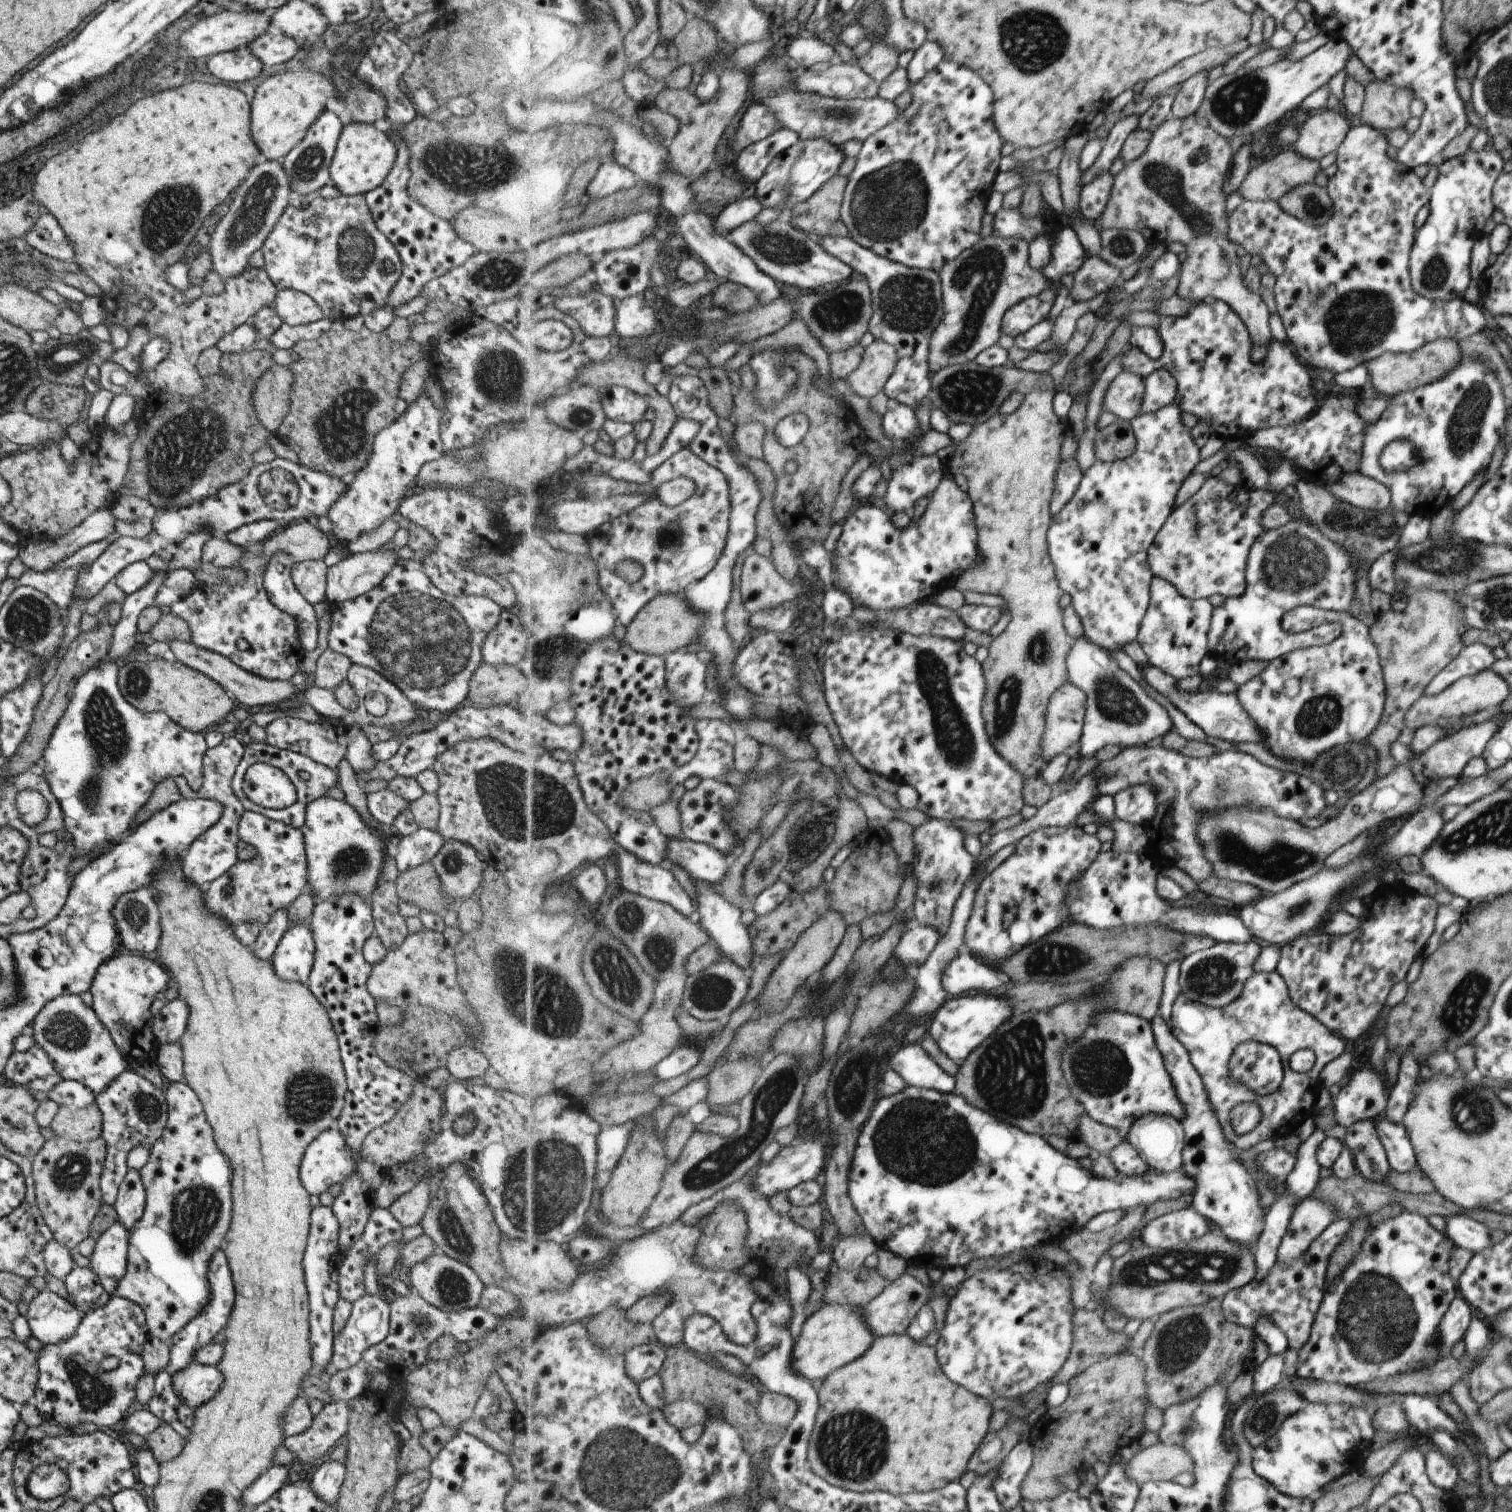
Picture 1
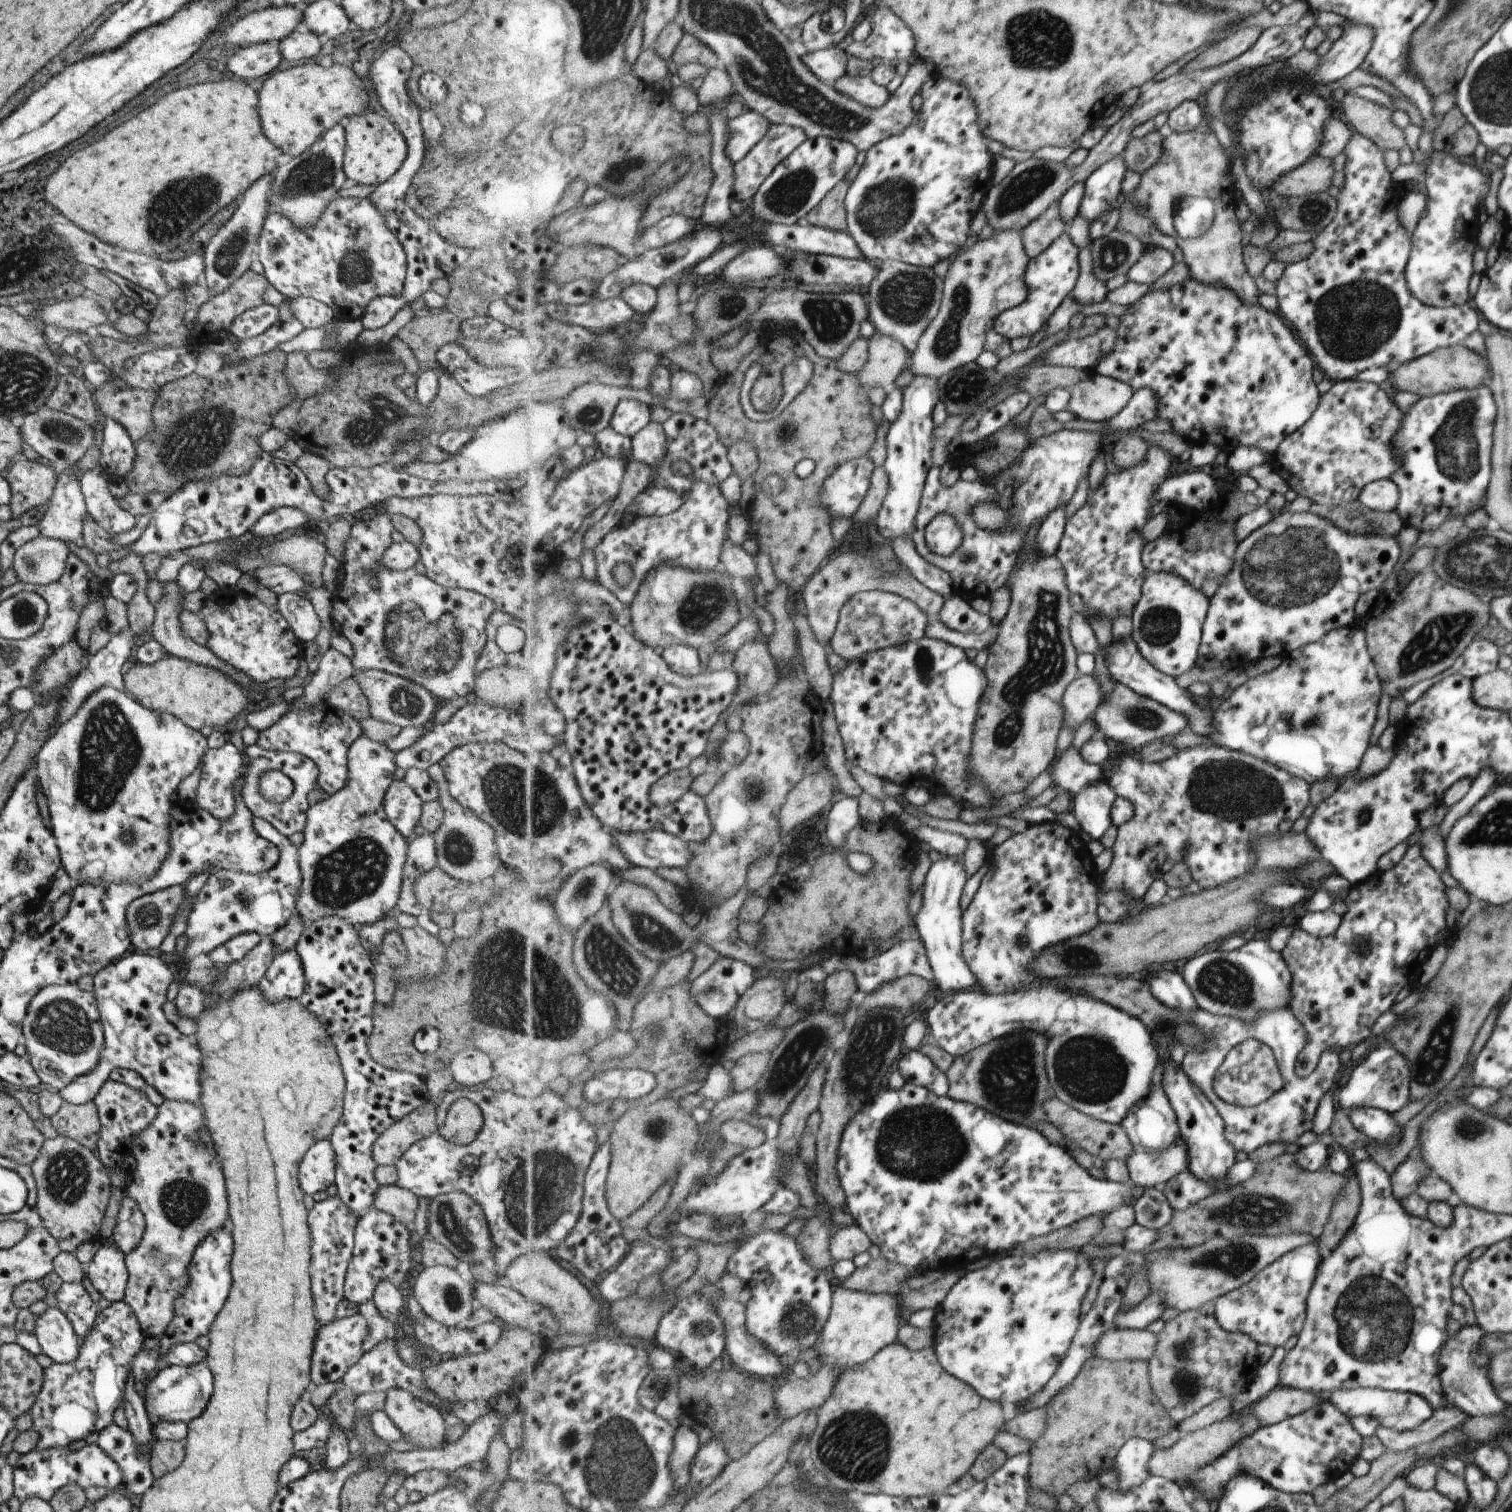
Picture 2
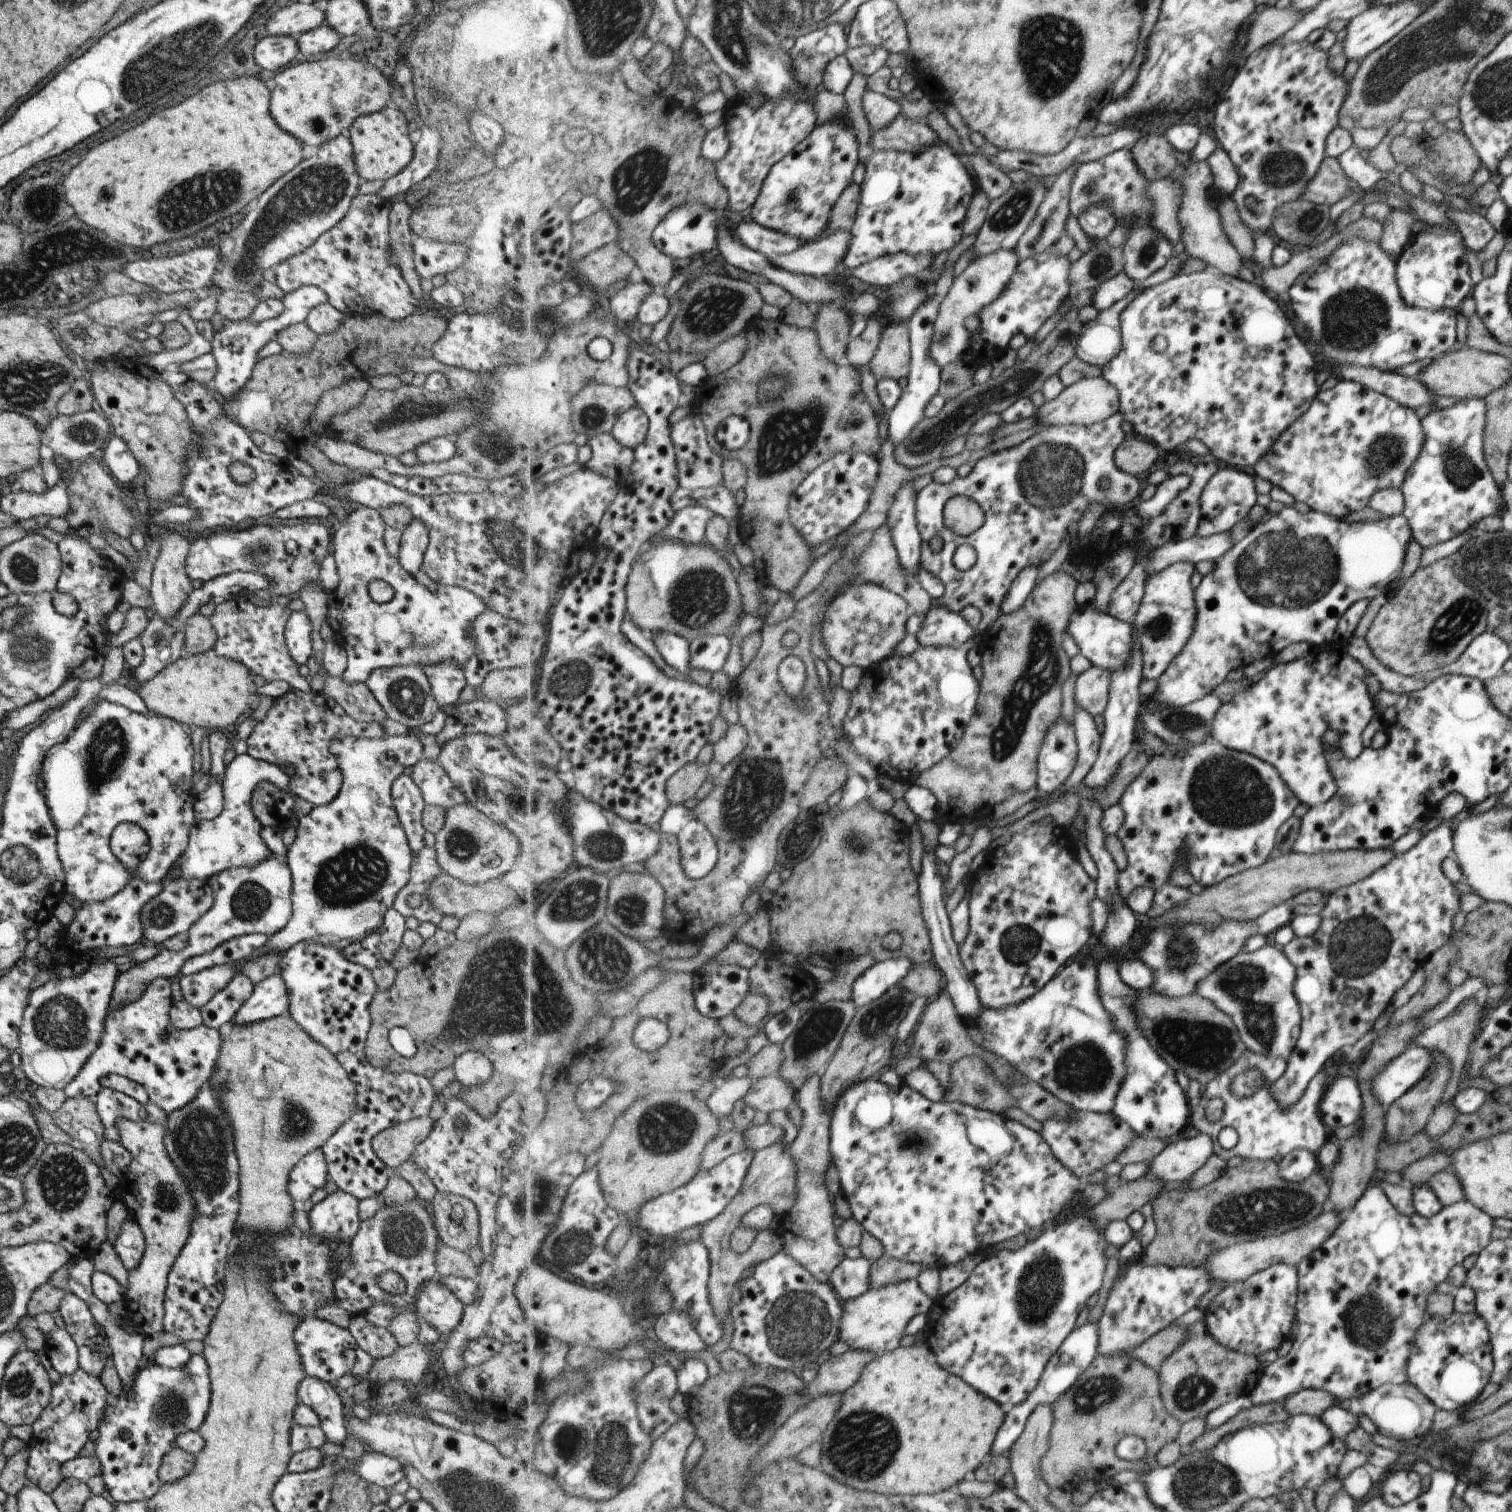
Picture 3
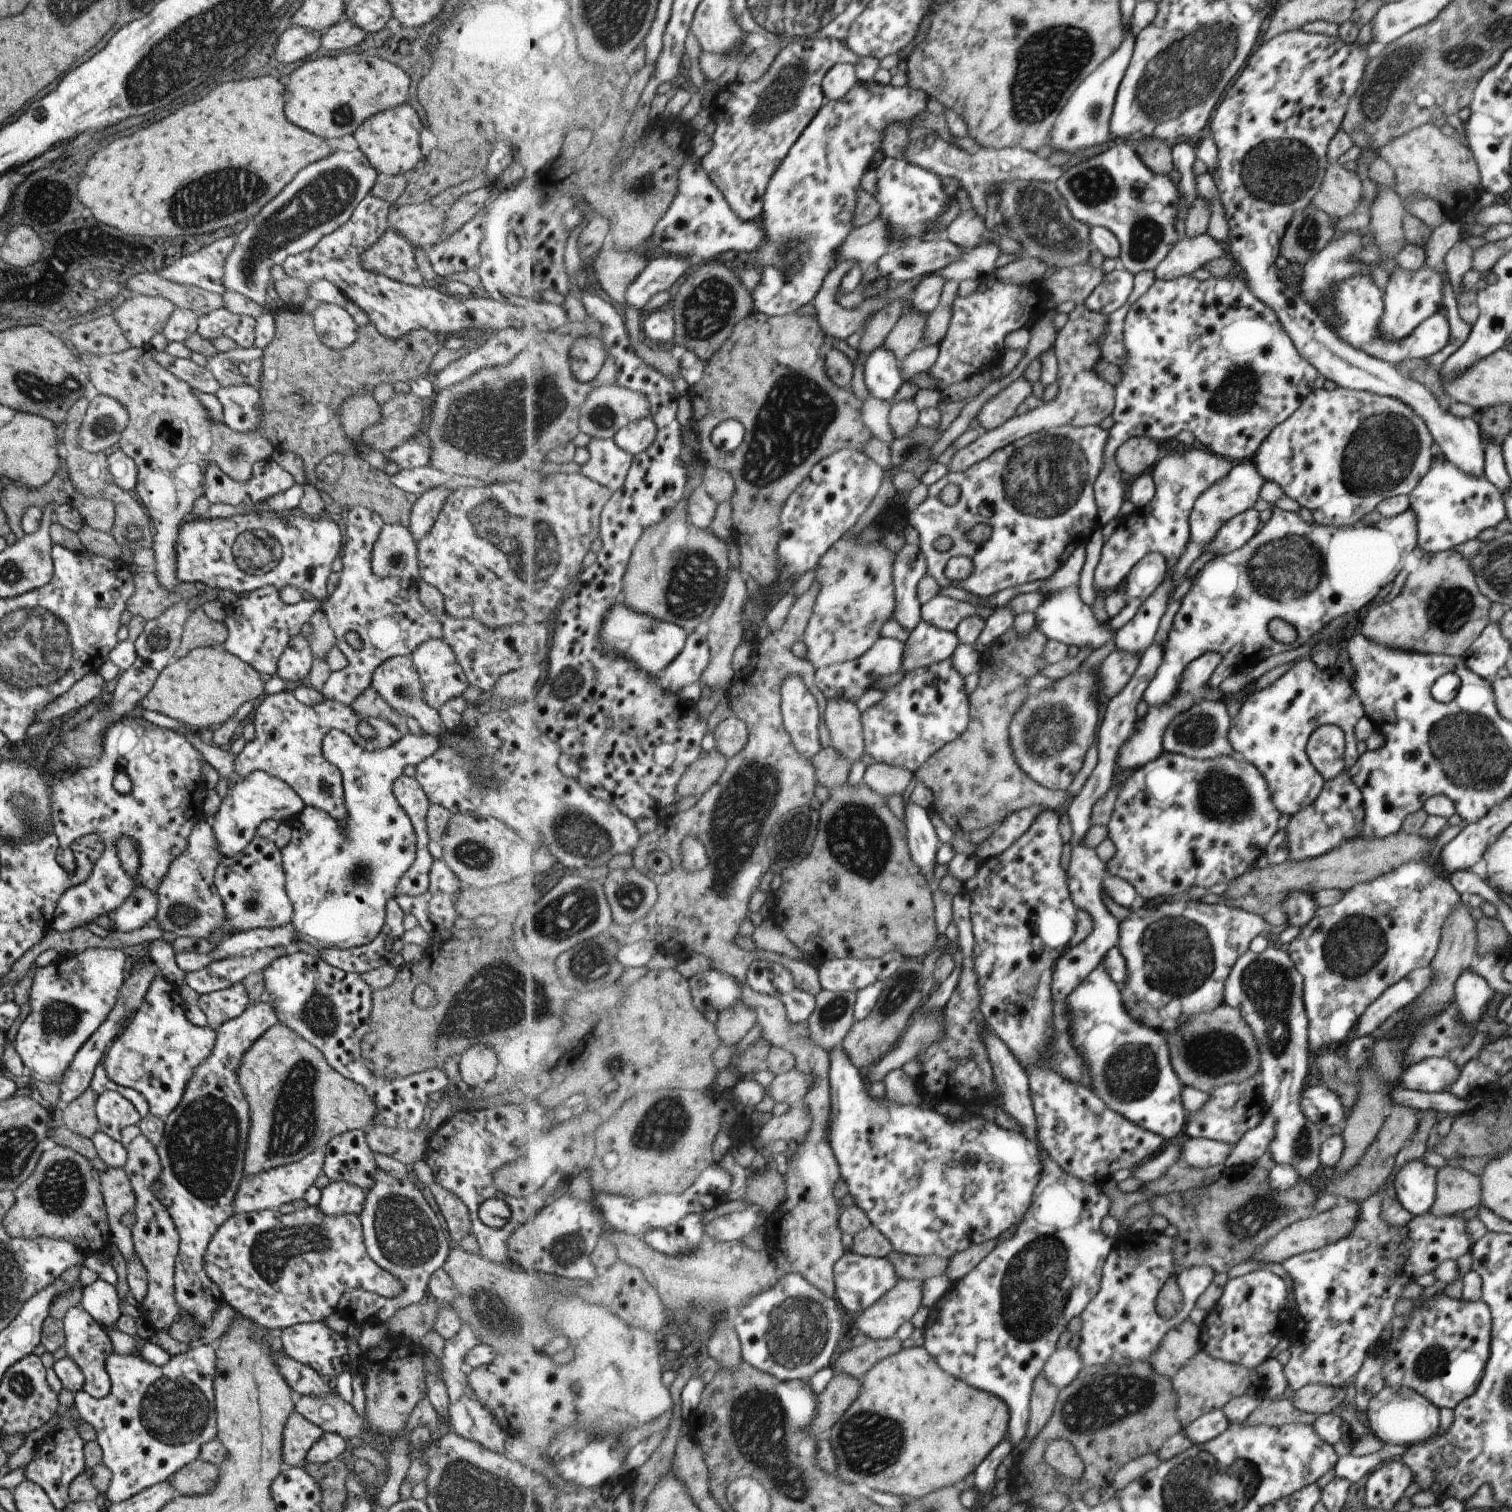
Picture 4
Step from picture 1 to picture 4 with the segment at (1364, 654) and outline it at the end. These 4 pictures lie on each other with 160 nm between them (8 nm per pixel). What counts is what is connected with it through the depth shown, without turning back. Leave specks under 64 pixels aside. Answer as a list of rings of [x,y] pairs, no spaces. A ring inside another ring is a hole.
[[[1298,657],[1293,667],[1279,679],[1265,688],[1251,692],[1241,703],[1239,713],[1233,718],[1232,726],[1228,730],[1228,741],[1236,756],[1255,764],[1261,771],[1271,790],[1271,798],[1276,809],[1281,811],[1281,814],[1292,815],[1313,804],[1326,781],[1308,758],[1308,738],[1321,725],[1332,727],[1335,734],[1343,737],[1342,758],[1345,764],[1352,765],[1361,756],[1361,746],[1357,746],[1354,737],[1354,726],[1363,715],[1369,718],[1349,680],[1335,671],[1318,670],[1309,657]]]

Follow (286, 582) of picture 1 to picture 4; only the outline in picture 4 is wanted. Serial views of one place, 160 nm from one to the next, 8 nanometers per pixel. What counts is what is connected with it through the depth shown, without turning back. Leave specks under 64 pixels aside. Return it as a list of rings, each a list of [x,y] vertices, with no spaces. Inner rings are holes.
[[[301,634],[291,637],[278,658],[275,676],[285,680],[287,684],[307,676],[313,658],[306,640]]]

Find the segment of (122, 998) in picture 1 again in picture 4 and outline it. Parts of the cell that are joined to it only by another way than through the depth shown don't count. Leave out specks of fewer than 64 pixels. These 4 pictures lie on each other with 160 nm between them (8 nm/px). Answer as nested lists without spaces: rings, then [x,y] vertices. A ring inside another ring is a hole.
[[[161,976],[155,977],[148,986],[148,991],[144,994],[134,1017],[124,1032],[108,1046],[100,1062],[109,1080],[141,1094],[148,1104],[149,1114],[162,1121],[177,1106],[182,1097],[186,1080],[191,1076],[193,1069],[208,1057],[216,1037],[216,1031],[211,1030],[208,1026],[193,1026],[185,1018],[185,1008],[186,1005],[181,1002],[179,997],[178,987],[168,983]]]

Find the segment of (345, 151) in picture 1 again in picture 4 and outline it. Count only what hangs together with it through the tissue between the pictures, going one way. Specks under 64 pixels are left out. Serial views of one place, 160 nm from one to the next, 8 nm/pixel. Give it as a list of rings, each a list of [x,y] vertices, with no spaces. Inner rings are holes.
[[[401,103],[399,106],[375,113],[366,118],[352,132],[358,149],[368,158],[370,165],[378,172],[381,178],[395,176],[395,174],[407,174],[415,168],[422,158],[419,149],[419,130],[421,120],[415,109],[409,104]]]

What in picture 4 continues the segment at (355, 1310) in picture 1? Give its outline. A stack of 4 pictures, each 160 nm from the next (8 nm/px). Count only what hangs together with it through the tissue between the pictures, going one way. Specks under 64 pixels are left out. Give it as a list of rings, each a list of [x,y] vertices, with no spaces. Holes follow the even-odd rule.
[[[322,1321],[297,1323],[284,1328],[279,1334],[283,1353],[294,1358],[295,1361],[310,1366],[320,1377],[326,1378],[328,1381],[332,1381],[340,1372],[347,1371],[354,1366],[354,1362],[349,1361],[347,1357],[345,1338],[345,1334],[331,1330]]]

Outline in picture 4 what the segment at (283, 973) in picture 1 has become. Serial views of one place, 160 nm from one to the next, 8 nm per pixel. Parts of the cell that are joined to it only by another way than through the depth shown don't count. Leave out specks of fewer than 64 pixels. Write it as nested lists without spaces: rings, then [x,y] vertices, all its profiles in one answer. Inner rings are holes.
[[[265,998],[250,1004],[234,1019],[225,1021],[217,1030],[208,1057],[193,1069],[177,1106],[165,1117],[161,1140],[156,1150],[160,1176],[152,1184],[152,1192],[172,1218],[178,1234],[178,1251],[174,1262],[174,1297],[178,1304],[178,1316],[191,1319],[198,1326],[205,1326],[218,1311],[222,1300],[216,1284],[207,1278],[203,1270],[203,1257],[210,1237],[234,1212],[233,1195],[243,1176],[244,1152],[250,1129],[249,1109],[238,1083],[236,1072],[243,1053],[270,1026],[277,1023],[271,1003]]]

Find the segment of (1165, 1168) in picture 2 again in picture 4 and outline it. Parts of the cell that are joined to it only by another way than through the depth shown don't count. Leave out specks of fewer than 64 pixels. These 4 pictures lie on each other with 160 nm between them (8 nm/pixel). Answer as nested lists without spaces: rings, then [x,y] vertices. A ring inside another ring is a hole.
[[[1190,1138],[1184,1146],[1182,1162],[1190,1167],[1205,1168],[1227,1160],[1232,1146],[1211,1139]]]

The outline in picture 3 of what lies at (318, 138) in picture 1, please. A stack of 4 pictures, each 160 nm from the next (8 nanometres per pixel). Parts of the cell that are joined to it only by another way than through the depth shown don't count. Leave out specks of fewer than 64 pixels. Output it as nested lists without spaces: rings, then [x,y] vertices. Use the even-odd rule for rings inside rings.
[[[336,136],[321,143],[316,154],[309,160],[301,160],[275,180],[258,196],[255,208],[244,214],[239,226],[228,238],[228,251],[219,262],[208,291],[219,293],[230,290],[253,295],[263,282],[261,272],[299,254],[343,218],[361,182],[354,170],[352,146],[347,137]]]

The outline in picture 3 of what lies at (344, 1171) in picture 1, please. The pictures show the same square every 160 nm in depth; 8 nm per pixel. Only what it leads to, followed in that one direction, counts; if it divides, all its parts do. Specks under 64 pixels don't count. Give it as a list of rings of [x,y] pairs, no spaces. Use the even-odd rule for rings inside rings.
[[[320,1147],[307,1153],[291,1170],[287,1177],[287,1194],[299,1206],[307,1200],[315,1188],[322,1187],[327,1178],[326,1162]]]

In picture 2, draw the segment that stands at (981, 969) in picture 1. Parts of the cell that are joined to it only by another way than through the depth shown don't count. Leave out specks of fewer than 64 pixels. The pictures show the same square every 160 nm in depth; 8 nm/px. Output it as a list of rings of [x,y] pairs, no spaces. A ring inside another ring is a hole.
[[[943,856],[930,866],[924,884],[923,904],[916,915],[916,927],[926,946],[934,981],[947,994],[978,988],[976,976],[964,958],[962,898],[967,884],[965,866],[961,862],[955,862],[952,857]]]

